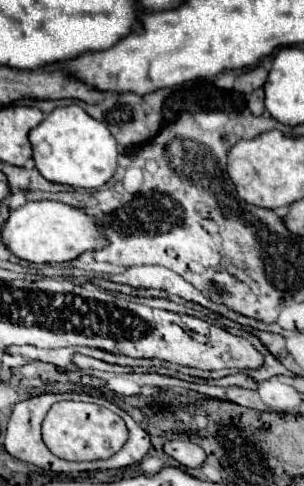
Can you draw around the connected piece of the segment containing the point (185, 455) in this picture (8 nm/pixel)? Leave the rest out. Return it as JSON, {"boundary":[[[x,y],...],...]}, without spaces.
{"boundary":[[[168,441],[168,443],[164,443],[164,453],[168,457],[176,459],[186,469],[202,467],[202,463],[206,461],[204,449],[190,441]]]}

